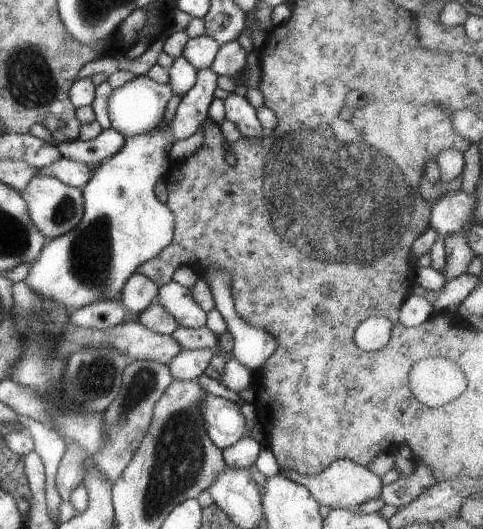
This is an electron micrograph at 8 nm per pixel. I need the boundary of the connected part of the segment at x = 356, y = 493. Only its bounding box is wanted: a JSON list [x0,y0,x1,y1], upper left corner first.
[279,459,382,510]

